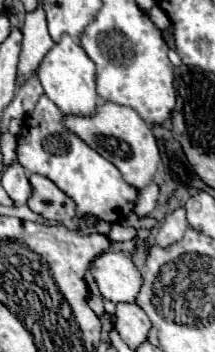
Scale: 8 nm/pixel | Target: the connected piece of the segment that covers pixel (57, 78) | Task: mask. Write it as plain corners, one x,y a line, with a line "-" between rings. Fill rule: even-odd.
63,36
59,44
55,44
43,62
39,64
39,80
43,84
49,100
63,112
71,116
93,116
99,106
99,96
95,90
95,64
89,60
79,42
71,36

